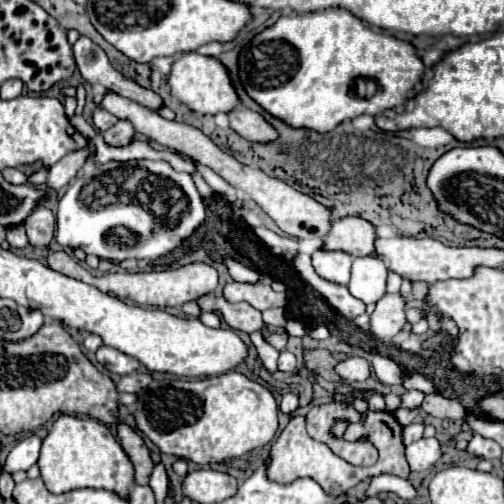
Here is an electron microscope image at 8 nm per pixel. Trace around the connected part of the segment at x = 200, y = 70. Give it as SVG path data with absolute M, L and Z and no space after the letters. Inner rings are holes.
M196 53L176 55L172 69L170 69L170 75L168 75L168 85L170 85L172 97L176 97L190 111L200 113L200 115L228 113L236 105L240 105L238 95L236 95L230 79L228 79L226 67L214 57L204 57L204 55L196 55Z

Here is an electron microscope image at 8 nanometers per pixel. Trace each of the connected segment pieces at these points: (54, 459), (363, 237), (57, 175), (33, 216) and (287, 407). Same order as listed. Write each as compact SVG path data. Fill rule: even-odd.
M60 415L48 435L42 439L40 457L38 457L40 477L46 489L54 495L92 487L92 489L108 489L116 491L122 497L130 497L130 487L134 485L134 469L120 443L112 437L104 423L94 419L78 419L70 415Z
M360 217L334 219L328 235L322 241L326 251L344 251L352 257L374 255L374 227Z
M70 153L70 155L62 157L62 161L54 163L48 169L46 185L52 189L60 189L60 187L68 185L76 177L76 173L84 165L84 161L86 161L86 153Z
M36 205L32 209L32 213L24 219L24 227L30 239L30 245L38 245L38 247L46 247L52 237L54 237L54 229L56 229L56 217L54 213L44 207L44 205Z
M286 393L286 395L282 397L282 401L280 401L280 411L286 413L286 415L290 415L290 413L294 413L296 409L298 409L298 395Z

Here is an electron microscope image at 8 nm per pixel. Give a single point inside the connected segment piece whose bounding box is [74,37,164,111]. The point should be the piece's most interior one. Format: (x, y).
(91, 60)

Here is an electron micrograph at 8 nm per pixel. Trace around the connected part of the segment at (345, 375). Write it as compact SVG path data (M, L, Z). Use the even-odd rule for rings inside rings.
M350 357L350 359L340 361L334 367L334 371L340 375L340 379L348 383L360 383L370 377L370 363L362 357Z

